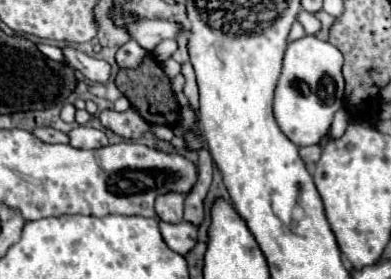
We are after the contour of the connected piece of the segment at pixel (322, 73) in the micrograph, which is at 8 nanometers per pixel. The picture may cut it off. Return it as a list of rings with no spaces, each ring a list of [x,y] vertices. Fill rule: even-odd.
[[[305,35],[287,45],[283,57],[283,69],[274,92],[273,111],[281,131],[297,147],[317,145],[329,131],[335,111],[345,107],[343,99],[343,55],[329,41],[321,41],[313,35]]]

